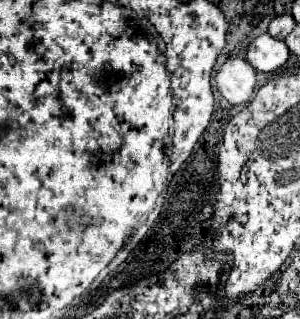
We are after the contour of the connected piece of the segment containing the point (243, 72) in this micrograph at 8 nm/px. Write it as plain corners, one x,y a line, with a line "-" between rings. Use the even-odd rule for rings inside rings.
232,58
216,72
216,88
230,104
248,104
256,90
256,70
242,58

